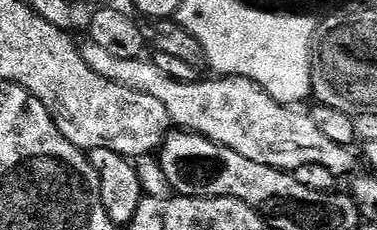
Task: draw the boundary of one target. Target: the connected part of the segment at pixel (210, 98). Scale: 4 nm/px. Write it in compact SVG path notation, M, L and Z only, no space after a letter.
M84 43L83 59L93 73L161 101L180 131L193 131L225 149L233 149L233 153L241 153L241 157L249 157L257 165L269 165L278 171L294 173L301 165L325 165L336 177L343 177L356 170L354 157L341 144L334 143L309 116L278 103L251 79L229 75L210 77L204 83L182 83L167 79L166 73L157 64L146 63L146 58L121 61L121 57L110 56L95 43Z

